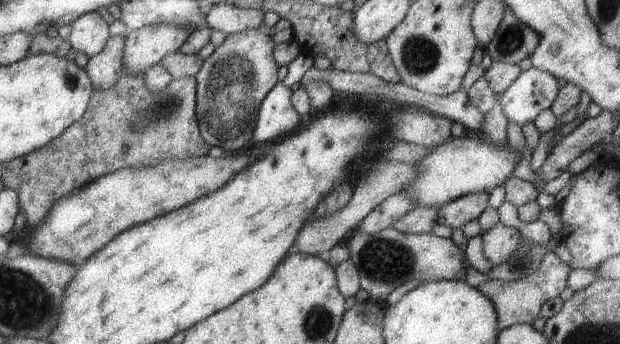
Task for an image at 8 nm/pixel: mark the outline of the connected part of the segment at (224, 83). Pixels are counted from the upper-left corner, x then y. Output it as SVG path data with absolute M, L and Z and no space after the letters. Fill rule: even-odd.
M264 28L234 33L204 59L197 80L196 117L204 141L224 147L226 151L240 151L250 145L258 111L266 95L278 84L278 69L274 61L274 41Z

